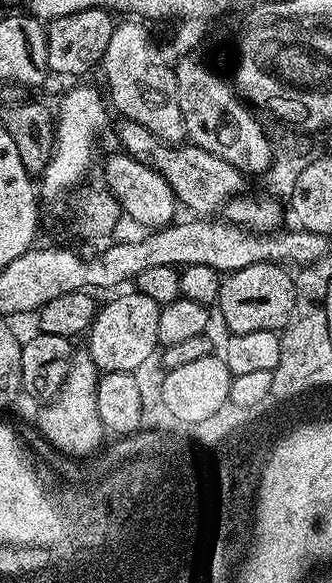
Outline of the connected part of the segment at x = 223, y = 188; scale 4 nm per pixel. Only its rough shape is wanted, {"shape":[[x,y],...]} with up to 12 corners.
{"shape":[[123,119],[121,151],[156,169],[198,218],[243,195],[237,164]]}

